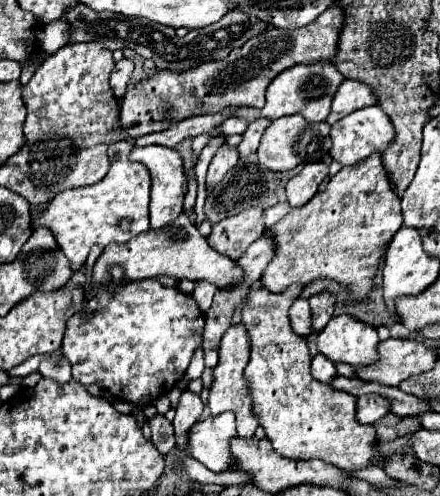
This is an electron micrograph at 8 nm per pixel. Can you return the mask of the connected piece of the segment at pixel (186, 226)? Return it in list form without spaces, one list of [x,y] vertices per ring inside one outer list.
[[[180,215],[178,221],[174,221],[168,229],[160,229],[160,233],[156,231],[148,231],[148,233],[140,233],[136,239],[132,239],[128,245],[110,245],[108,249],[104,249],[104,253],[98,257],[96,265],[94,265],[94,287],[96,285],[104,285],[110,277],[110,269],[114,265],[120,265],[124,269],[124,279],[126,281],[140,281],[140,279],[150,279],[150,277],[160,277],[160,275],[170,275],[170,277],[178,277],[178,279],[190,279],[190,281],[210,281],[214,285],[218,285],[220,289],[232,287],[232,285],[240,285],[242,281],[242,269],[236,265],[236,261],[224,257],[222,253],[214,251],[206,237],[202,237],[196,229],[196,225],[192,225],[192,221],[186,215]]]

